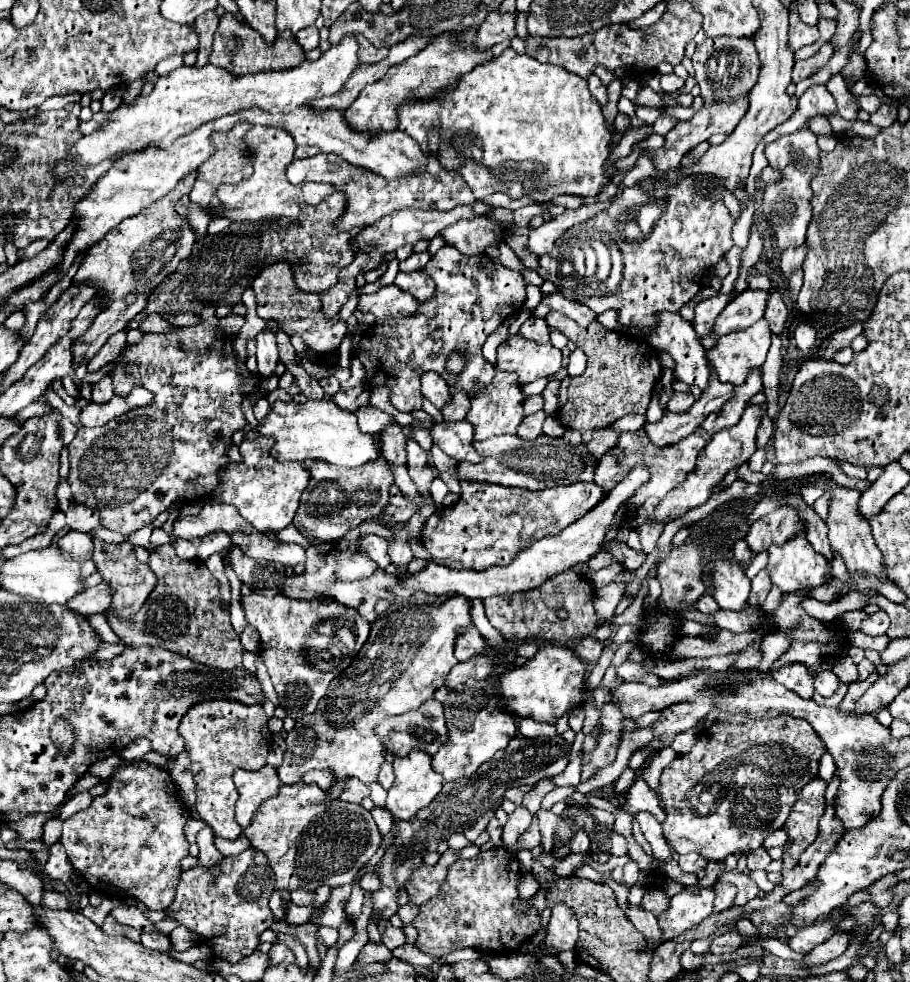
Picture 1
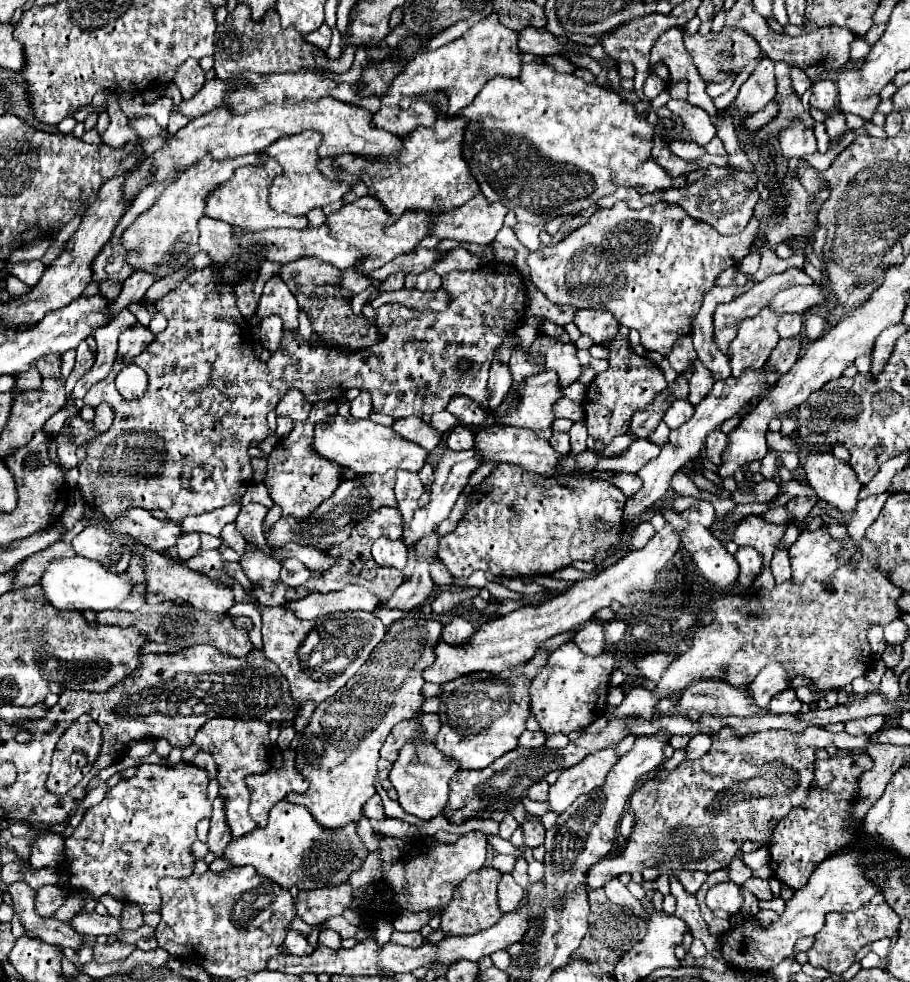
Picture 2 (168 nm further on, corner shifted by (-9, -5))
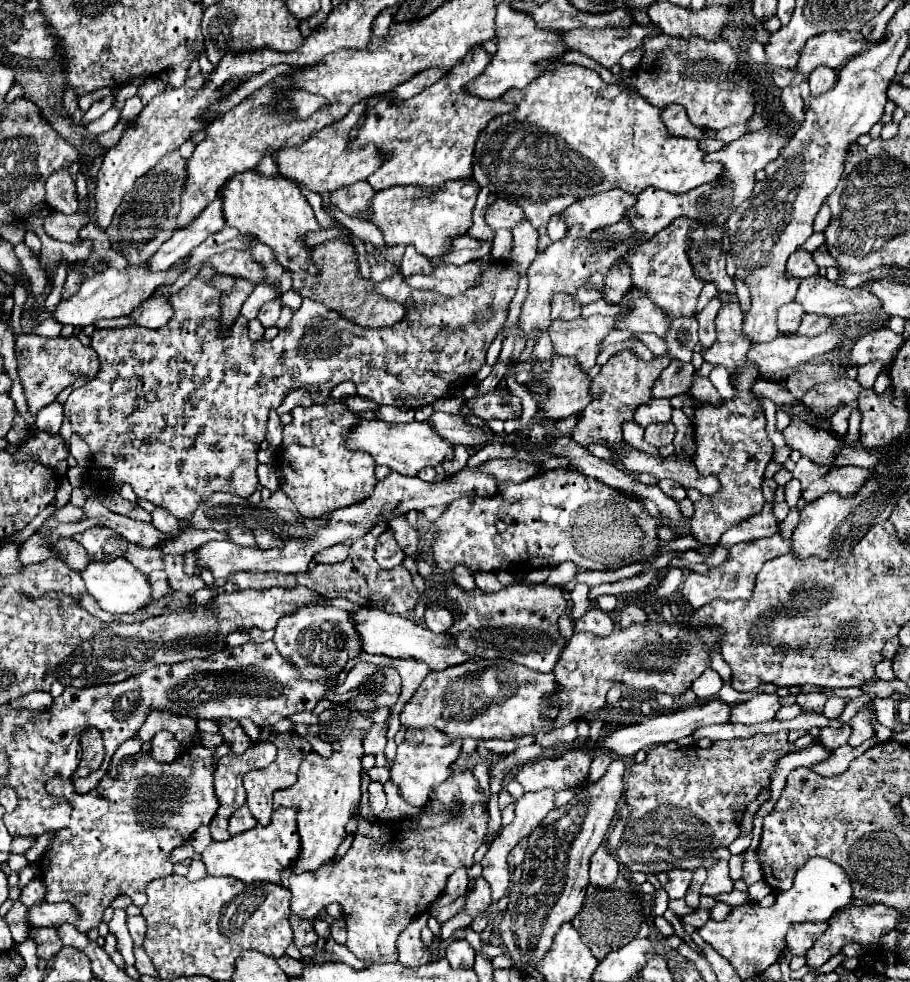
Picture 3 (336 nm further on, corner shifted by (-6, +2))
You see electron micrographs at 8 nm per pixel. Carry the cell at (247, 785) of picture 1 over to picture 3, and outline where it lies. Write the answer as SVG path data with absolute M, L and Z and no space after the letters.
M294 732L278 734L278 736L274 738L274 746L278 748L276 760L274 760L270 766L266 766L266 768L262 768L262 770L252 770L252 772L248 772L248 774L244 776L244 788L246 788L246 794L248 794L248 796L246 796L246 804L248 804L252 816L258 820L260 826L268 826L268 824L270 824L273 812L274 790L290 788L290 780L296 778L298 768L300 768L304 756L306 756L308 752L312 752L312 746L310 746L304 738L296 736Z

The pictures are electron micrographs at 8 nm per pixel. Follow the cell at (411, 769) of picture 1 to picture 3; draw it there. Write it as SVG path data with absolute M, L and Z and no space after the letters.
M433 726L420 730L406 730L404 742L398 746L394 766L390 768L390 780L394 780L400 786L402 798L412 806L426 806L432 786L444 782L450 776L452 764L460 756L460 746L462 740L450 740L444 732L436 730Z

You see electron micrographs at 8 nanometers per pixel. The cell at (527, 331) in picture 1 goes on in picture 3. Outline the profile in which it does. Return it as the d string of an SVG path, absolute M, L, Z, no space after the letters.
M556 294L552 298L552 320L572 320L582 312L582 304L568 294Z

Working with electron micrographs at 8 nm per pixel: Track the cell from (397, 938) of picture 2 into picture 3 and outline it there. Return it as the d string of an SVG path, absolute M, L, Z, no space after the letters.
M428 912L412 920L408 928L398 938L398 962L404 966L422 966L432 960L430 950L420 940L420 930L426 926Z

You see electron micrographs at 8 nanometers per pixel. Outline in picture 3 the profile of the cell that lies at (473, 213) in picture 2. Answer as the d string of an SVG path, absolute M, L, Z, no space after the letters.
M498 198L492 206L486 208L486 222L498 230L498 228L506 228L506 230L512 230L516 228L520 222L524 222L526 216L524 216L524 210L516 204L516 202L510 202L506 198Z

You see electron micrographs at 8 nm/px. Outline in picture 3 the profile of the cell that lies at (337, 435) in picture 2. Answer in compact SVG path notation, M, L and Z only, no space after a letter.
M362 420L348 434L348 444L352 444L352 448L370 452L370 456L376 460L376 464L388 466L390 470L396 470L398 474L404 474L404 476L416 476L422 468L438 466L438 464L454 458L454 444L450 444L446 438L442 438L428 420L424 420L424 422L414 420L408 424Z

